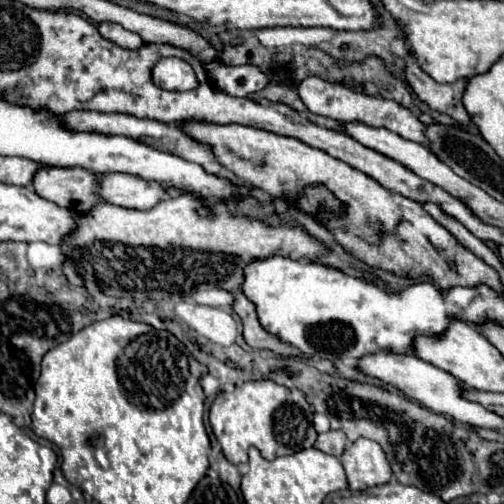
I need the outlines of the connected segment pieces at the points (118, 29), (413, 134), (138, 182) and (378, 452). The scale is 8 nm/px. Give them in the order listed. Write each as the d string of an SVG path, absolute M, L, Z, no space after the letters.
M103 21L103 23L97 25L97 29L105 39L113 41L115 45L121 45L121 47L127 47L127 49L141 49L145 45L145 41L141 37L137 37L137 33L125 29L125 27L117 25L117 23Z
M307 77L305 81L301 81L301 85L297 89L299 89L301 101L315 115L323 115L323 117L329 117L329 119L345 121L345 123L357 121L357 123L365 123L365 125L371 125L371 127L383 127L383 129L389 129L389 131L401 135L403 139L409 139L409 141L415 141L415 143L421 143L421 145L429 145L429 139L425 137L425 125L417 119L415 113L411 113L409 109L401 107L395 101L366 95L350 87L323 81L319 77Z
M109 173L99 177L99 195L113 205L129 209L151 209L165 197L165 187L157 181L129 177L125 173Z
M361 437L353 441L339 459L343 463L351 491L365 491L369 487L383 485L393 477L389 461L375 441Z

